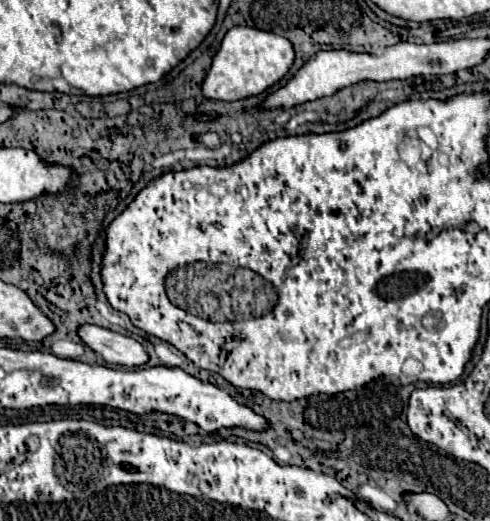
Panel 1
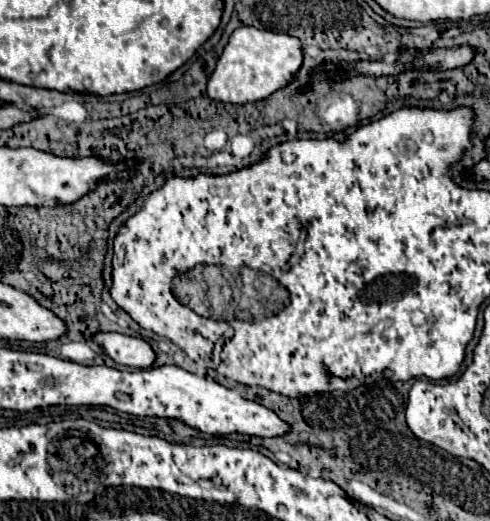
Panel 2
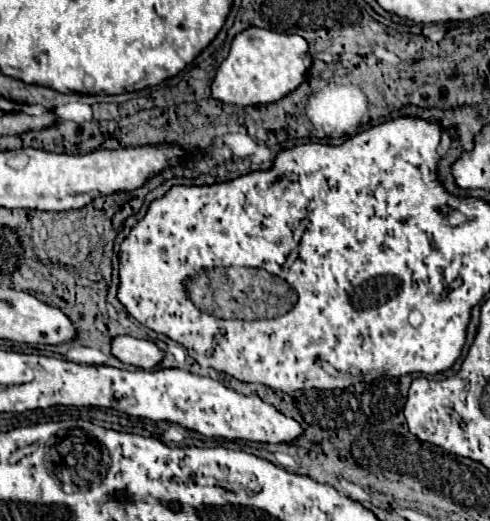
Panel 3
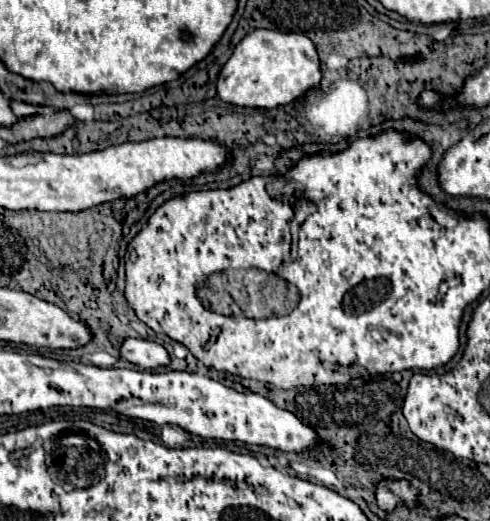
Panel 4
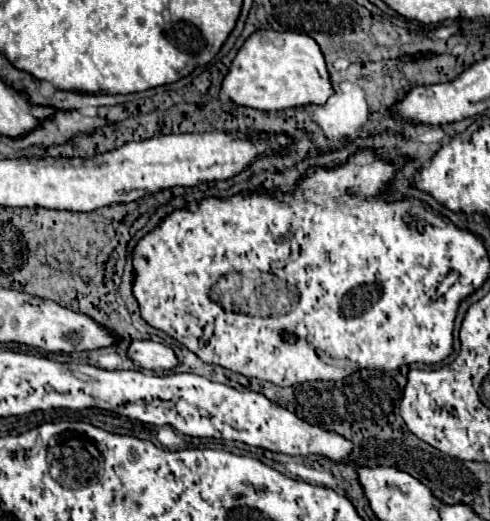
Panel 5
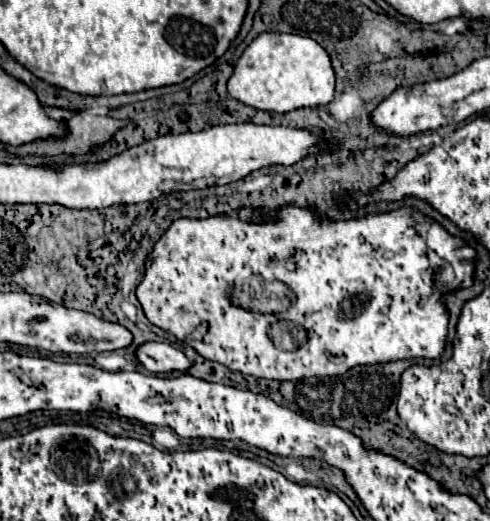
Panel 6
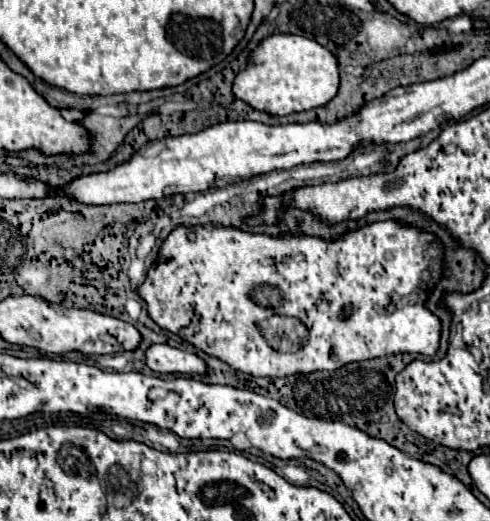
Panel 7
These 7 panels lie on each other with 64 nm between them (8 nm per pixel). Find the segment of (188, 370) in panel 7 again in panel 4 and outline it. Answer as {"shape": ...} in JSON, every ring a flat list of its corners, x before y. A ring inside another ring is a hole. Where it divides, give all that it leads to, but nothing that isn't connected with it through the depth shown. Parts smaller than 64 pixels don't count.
{"shape":[[126,338,120,346,120,358,144,370,154,370,170,362,170,356,164,346,142,338]]}

